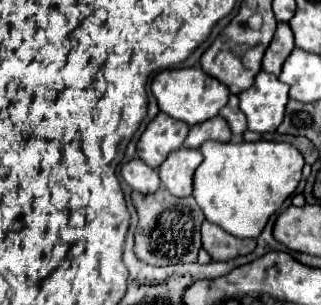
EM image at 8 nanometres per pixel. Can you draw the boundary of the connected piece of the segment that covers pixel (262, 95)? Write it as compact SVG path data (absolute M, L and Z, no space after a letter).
M259 72L255 84L239 94L239 106L247 116L249 130L275 132L283 122L285 106L289 102L289 84L279 82L277 76Z

